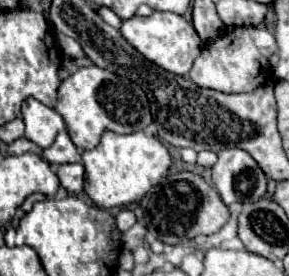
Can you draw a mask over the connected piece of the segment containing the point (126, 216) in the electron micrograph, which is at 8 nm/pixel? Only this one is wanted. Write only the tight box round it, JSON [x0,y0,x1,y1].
[115,210,137,232]

